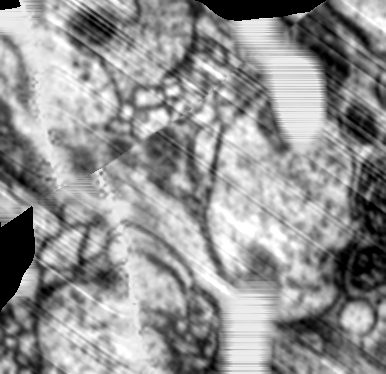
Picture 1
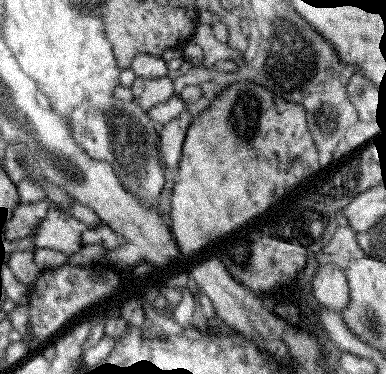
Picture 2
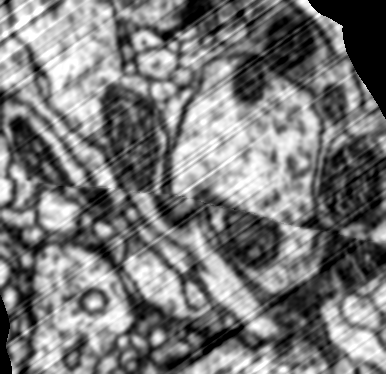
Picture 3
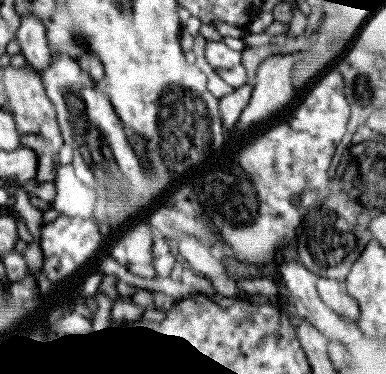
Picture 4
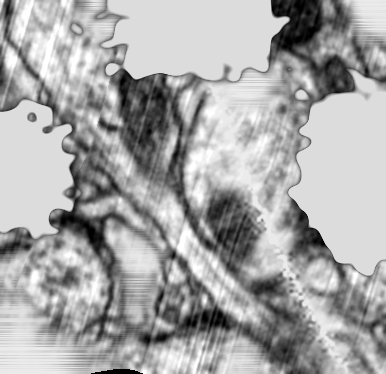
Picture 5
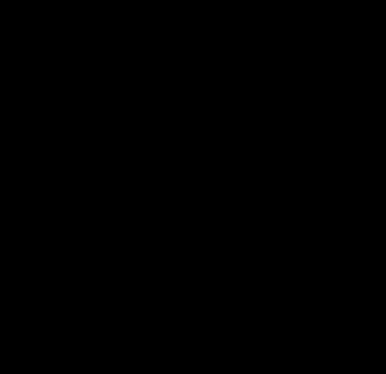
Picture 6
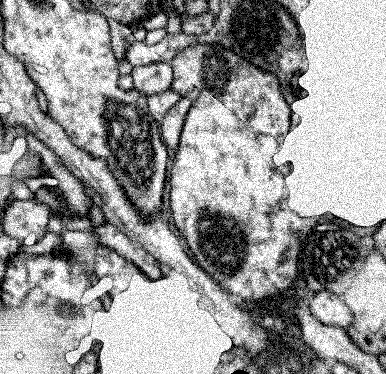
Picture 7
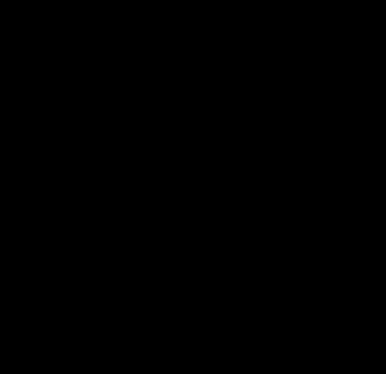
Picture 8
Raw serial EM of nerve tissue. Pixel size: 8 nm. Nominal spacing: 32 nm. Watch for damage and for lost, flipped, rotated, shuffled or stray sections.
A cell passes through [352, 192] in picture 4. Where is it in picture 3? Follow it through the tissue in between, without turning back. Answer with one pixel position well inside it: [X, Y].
[357, 191]

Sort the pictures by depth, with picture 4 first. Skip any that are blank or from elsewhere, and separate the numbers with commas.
4, 3, 7, 5, 2, 1

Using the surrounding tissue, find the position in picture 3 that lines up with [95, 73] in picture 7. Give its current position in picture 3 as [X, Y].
[99, 60]

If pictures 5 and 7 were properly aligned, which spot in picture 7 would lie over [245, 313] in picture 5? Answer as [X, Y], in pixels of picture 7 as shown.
[241, 336]

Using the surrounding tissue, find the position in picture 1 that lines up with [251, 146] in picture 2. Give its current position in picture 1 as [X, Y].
[285, 149]

